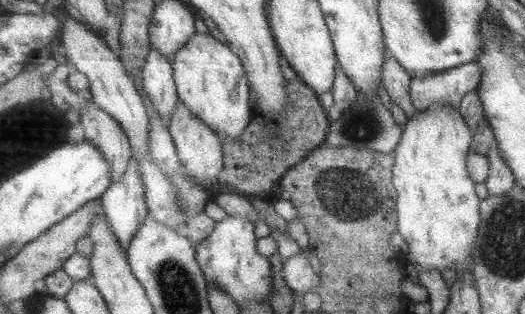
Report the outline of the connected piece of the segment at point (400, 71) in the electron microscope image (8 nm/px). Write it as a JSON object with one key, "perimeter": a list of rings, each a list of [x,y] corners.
{"perimeter":[[[390,53],[386,54],[381,76],[382,85],[388,92],[391,103],[398,105],[407,119],[411,119],[418,112],[410,97],[410,84],[413,77],[406,73],[406,70]]]}

